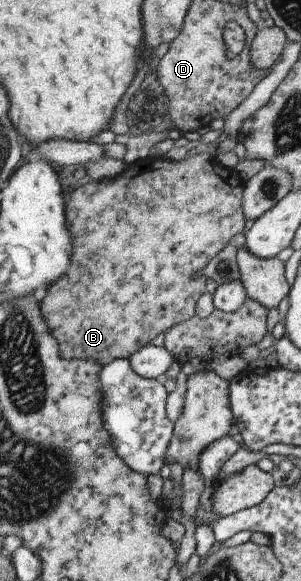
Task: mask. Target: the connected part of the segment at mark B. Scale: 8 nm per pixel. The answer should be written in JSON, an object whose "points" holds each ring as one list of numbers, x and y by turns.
{"points":[[201,152,186,156,181,160,162,158,135,158,135,161,127,166,114,178,87,181,79,185,70,200,64,206,64,218,66,226,70,229,71,253,70,262,64,274,43,293,40,301,40,311,49,327,49,331,58,343,58,354,66,360,78,360,93,358,101,366,108,364,113,359,128,358,141,346,151,341,153,337,165,332,171,326,177,325,195,315,194,305,199,296,205,292,205,280,202,269,229,243,233,235,237,235,243,229,246,219,242,212,243,180,233,169,224,168,218,161,217,155]]}

